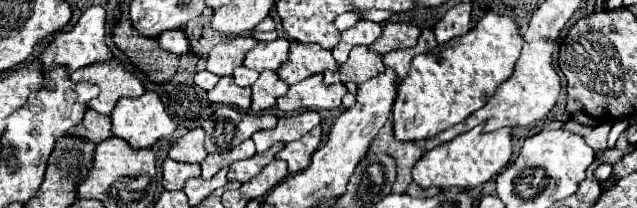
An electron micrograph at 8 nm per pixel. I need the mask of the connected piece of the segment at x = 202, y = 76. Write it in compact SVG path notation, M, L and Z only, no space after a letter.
M198 71L196 73L196 77L194 77L194 81L204 89L204 91L210 91L210 89L214 89L214 85L218 83L218 75L214 75L214 73L210 73L210 71Z

